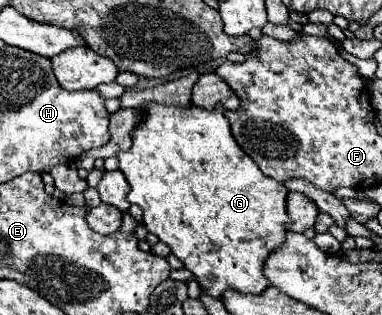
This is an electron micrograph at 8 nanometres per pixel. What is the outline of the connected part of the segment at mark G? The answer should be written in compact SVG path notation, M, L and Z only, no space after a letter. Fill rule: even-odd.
M146 101L138 107L138 113L140 113L140 121L132 129L132 147L126 153L118 153L116 157L120 161L120 171L124 173L126 181L130 183L128 201L138 205L144 211L146 229L150 233L158 235L158 239L164 241L172 249L172 253L184 263L184 267L194 273L194 277L200 281L202 289L206 289L212 297L220 299L224 289L236 289L240 293L260 293L260 291L264 291L270 283L266 281L266 277L262 273L262 263L264 263L264 259L268 257L270 251L274 251L278 245L284 243L284 231L286 231L284 225L290 221L288 215L286 215L288 189L282 183L276 183L274 179L260 175L260 169L256 167L256 163L252 163L252 159L248 155L244 155L244 151L240 151L240 145L236 143L236 139L232 139L224 111L204 111L200 107L190 107L190 105L178 107L178 105L166 105L166 103L158 103L158 101Z

